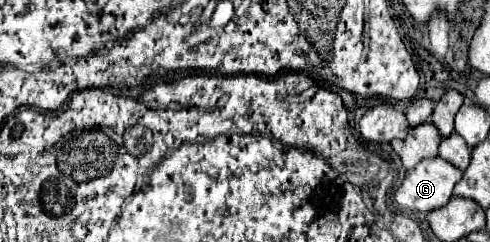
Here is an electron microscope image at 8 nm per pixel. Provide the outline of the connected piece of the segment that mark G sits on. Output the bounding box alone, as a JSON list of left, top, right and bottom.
[395,158,463,212]

